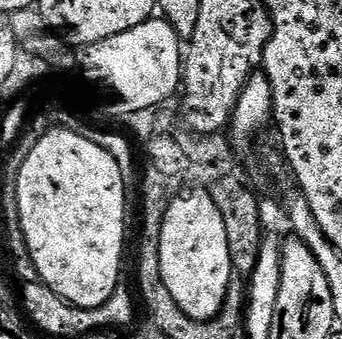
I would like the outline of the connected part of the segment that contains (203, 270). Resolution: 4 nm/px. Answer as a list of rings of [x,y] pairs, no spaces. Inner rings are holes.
[[[188,187],[185,193],[167,202],[161,227],[159,284],[192,321],[214,321],[224,309],[233,280],[230,243],[222,211],[207,188]]]

